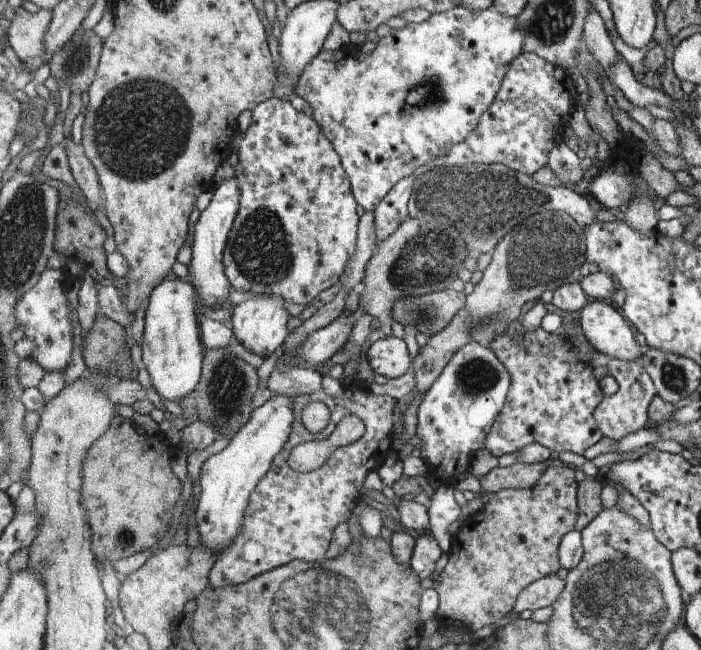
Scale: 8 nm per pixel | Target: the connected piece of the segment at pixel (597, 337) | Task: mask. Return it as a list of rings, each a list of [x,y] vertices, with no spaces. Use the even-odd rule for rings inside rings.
[[[591,300],[581,310],[580,324],[591,346],[611,358],[639,361],[643,350],[635,338],[635,327],[609,301]]]

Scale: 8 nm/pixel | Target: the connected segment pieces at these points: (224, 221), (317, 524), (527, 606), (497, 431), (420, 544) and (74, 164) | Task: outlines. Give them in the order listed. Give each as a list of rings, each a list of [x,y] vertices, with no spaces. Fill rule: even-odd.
[[[236,176],[223,181],[216,190],[207,208],[200,213],[195,225],[192,245],[192,261],[189,266],[190,280],[200,295],[200,305],[205,307],[230,307],[229,292],[233,289],[225,270],[224,250],[237,215],[240,213],[241,189]]]
[[[349,386],[345,390],[345,394],[335,399],[329,398],[324,391],[315,392],[311,395],[299,395],[293,399],[294,409],[296,410],[296,421],[293,425],[291,436],[288,444],[276,456],[275,463],[271,470],[260,480],[260,484],[252,492],[250,504],[245,511],[244,522],[240,528],[240,534],[235,542],[231,543],[229,548],[219,554],[219,560],[210,572],[210,584],[215,588],[224,588],[229,585],[237,586],[245,584],[251,579],[255,579],[260,574],[268,573],[281,565],[288,565],[293,561],[311,561],[320,563],[325,558],[325,554],[330,549],[334,532],[337,526],[345,522],[349,522],[353,516],[354,510],[363,499],[365,492],[365,478],[371,471],[377,471],[383,462],[384,456],[389,450],[392,450],[393,439],[395,437],[395,403],[398,401],[389,395],[376,395],[371,390],[365,392],[359,390],[357,386]],[[323,401],[332,411],[331,420],[325,430],[312,433],[305,425],[303,420],[304,410],[312,402]],[[355,414],[363,419],[366,424],[365,434],[348,445],[338,446],[337,450],[331,455],[331,458],[317,470],[302,473],[296,471],[288,461],[291,451],[301,443],[312,440],[323,440],[334,433],[338,424],[347,416]]]
[[[549,575],[536,580],[518,597],[515,608],[516,614],[523,610],[539,610],[545,606],[555,606],[566,589],[566,579],[561,580],[557,575]]]
[[[522,318],[508,326],[507,334],[499,333],[492,340],[491,350],[509,369],[512,385],[508,401],[485,441],[486,448],[496,457],[517,453],[533,443],[544,444],[558,453],[585,454],[587,448],[604,437],[595,412],[605,395],[593,367],[581,358],[576,346],[561,331],[549,333],[541,327],[526,329]],[[512,334],[521,336],[521,340],[512,340]]]
[[[431,532],[417,534],[416,538],[411,564],[421,579],[429,578],[437,570],[437,562],[443,556],[443,550]]]
[[[67,137],[63,142],[62,146],[67,156],[72,181],[84,194],[89,209],[94,211],[101,208],[101,204],[103,204],[102,184],[93,161],[87,156],[86,150],[81,144],[73,142],[73,138]]]

